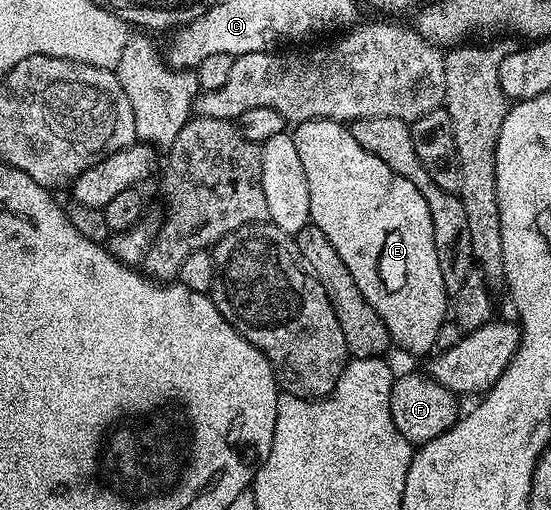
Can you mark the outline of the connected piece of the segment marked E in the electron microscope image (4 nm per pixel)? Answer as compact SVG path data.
M313 118L297 123L292 133L296 152L300 152L304 164L304 176L308 176L312 225L332 240L332 248L336 248L348 272L352 272L352 280L356 280L360 292L364 292L364 300L368 300L368 304L376 308L380 320L384 320L391 343L410 354L429 355L438 345L440 328L448 321L448 295L444 276L440 276L440 260L436 256L432 212L428 212L420 188L404 180L404 176L396 176L384 160L364 152L364 148L356 144L349 125L327 118Z

